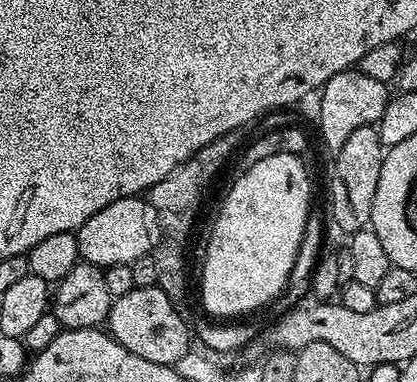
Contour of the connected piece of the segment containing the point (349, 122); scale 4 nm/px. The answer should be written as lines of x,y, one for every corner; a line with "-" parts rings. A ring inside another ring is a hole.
357,67
331,75
331,79
327,79
327,83
319,90
321,106
317,109
317,125
321,128
322,143
330,151
336,151
343,147
343,143
347,143
352,132
359,131
359,127
376,126
383,111
389,106
389,88
386,82
371,79
371,75
362,73

